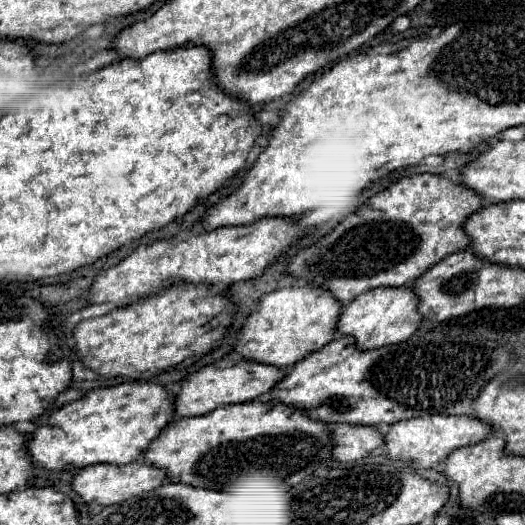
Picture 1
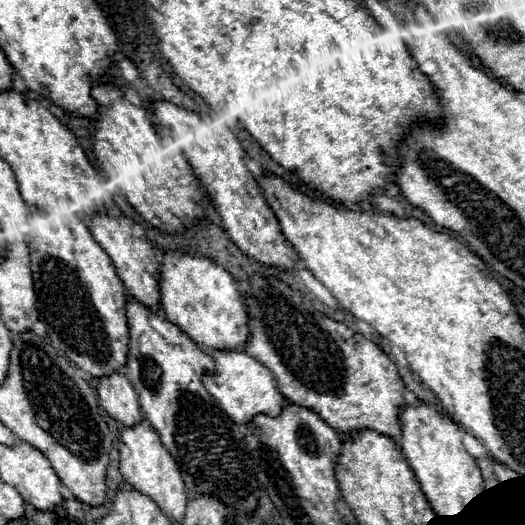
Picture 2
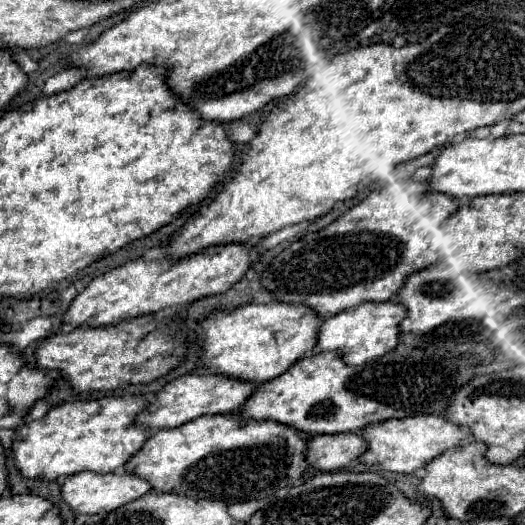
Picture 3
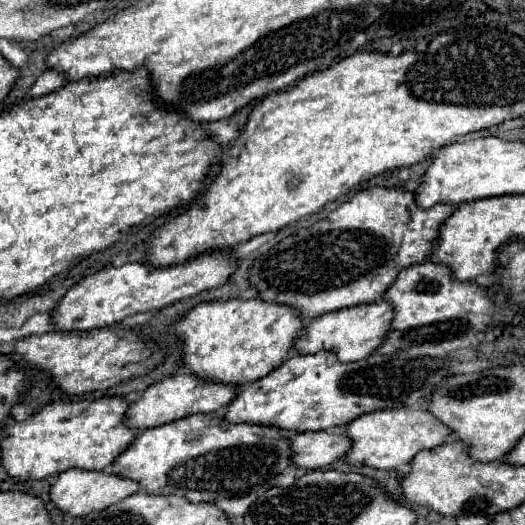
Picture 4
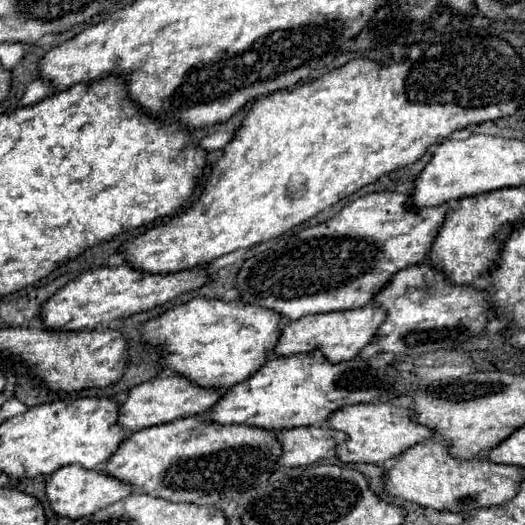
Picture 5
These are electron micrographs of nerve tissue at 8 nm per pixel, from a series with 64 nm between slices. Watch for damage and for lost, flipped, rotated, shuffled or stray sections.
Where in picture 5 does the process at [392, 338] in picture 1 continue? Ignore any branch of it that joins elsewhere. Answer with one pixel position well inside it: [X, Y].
[339, 334]

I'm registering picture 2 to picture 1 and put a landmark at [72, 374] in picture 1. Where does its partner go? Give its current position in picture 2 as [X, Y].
[91, 123]

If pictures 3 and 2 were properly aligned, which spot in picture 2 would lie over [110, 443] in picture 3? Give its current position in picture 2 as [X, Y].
[43, 178]

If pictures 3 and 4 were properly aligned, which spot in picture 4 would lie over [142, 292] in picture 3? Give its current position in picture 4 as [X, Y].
[139, 288]

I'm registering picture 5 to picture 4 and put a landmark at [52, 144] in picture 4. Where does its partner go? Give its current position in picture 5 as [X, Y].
[53, 145]

